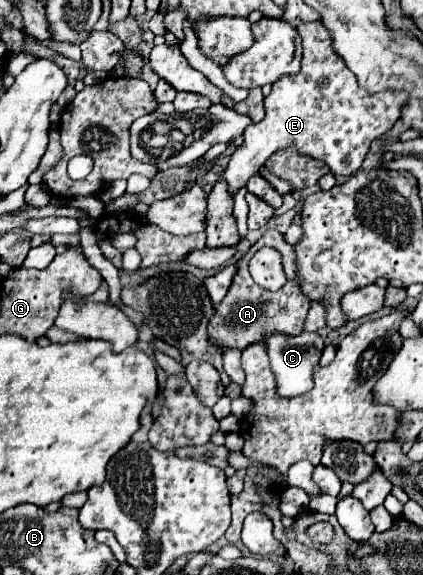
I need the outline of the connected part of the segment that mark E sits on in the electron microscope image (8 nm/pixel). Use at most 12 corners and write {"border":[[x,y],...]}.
{"border":[[320,20],[224,172],[236,194],[276,150],[352,176],[406,94],[366,94]]}

